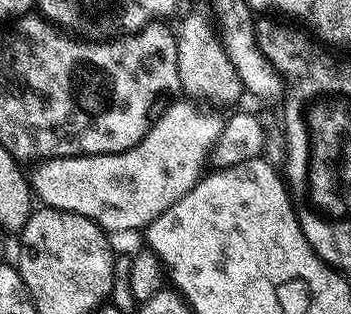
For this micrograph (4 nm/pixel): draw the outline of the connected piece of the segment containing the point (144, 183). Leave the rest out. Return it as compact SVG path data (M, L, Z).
M175 101L148 129L144 138L132 145L132 149L112 153L111 155L73 155L67 159L48 159L37 164L32 171L32 191L42 198L41 202L58 211L76 213L80 217L88 217L97 223L103 231L138 231L150 226L160 213L172 209L184 193L188 193L202 178L208 165L210 150L222 132L223 116L208 115L193 102Z

